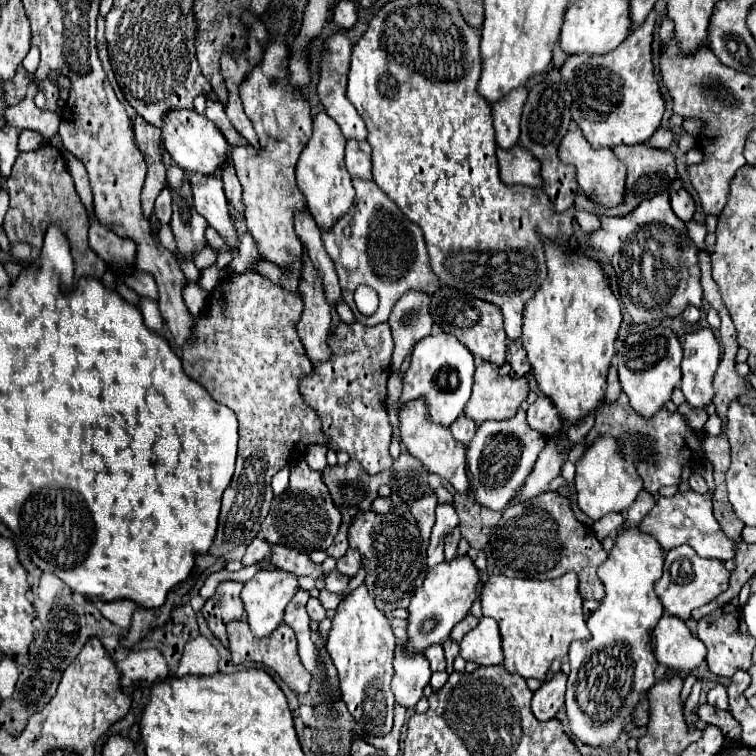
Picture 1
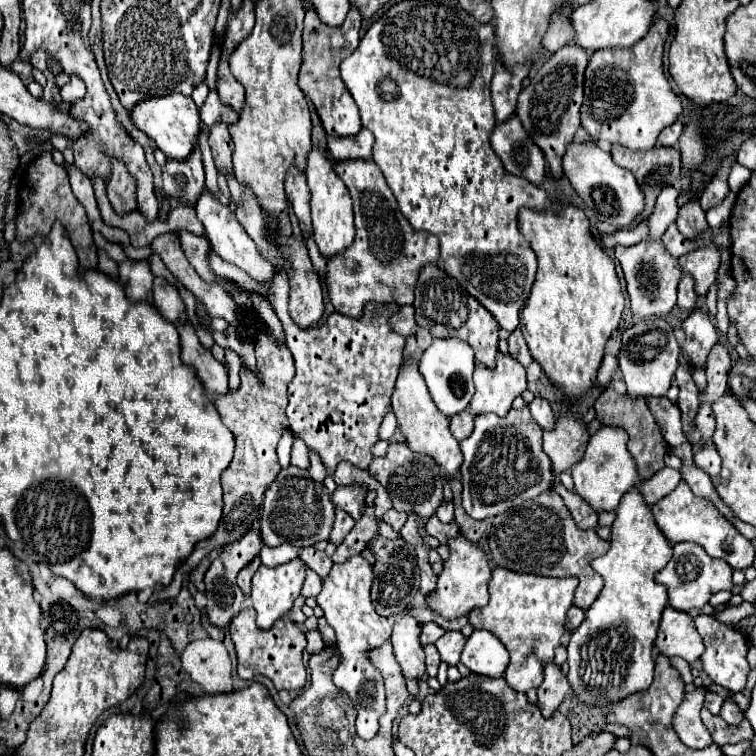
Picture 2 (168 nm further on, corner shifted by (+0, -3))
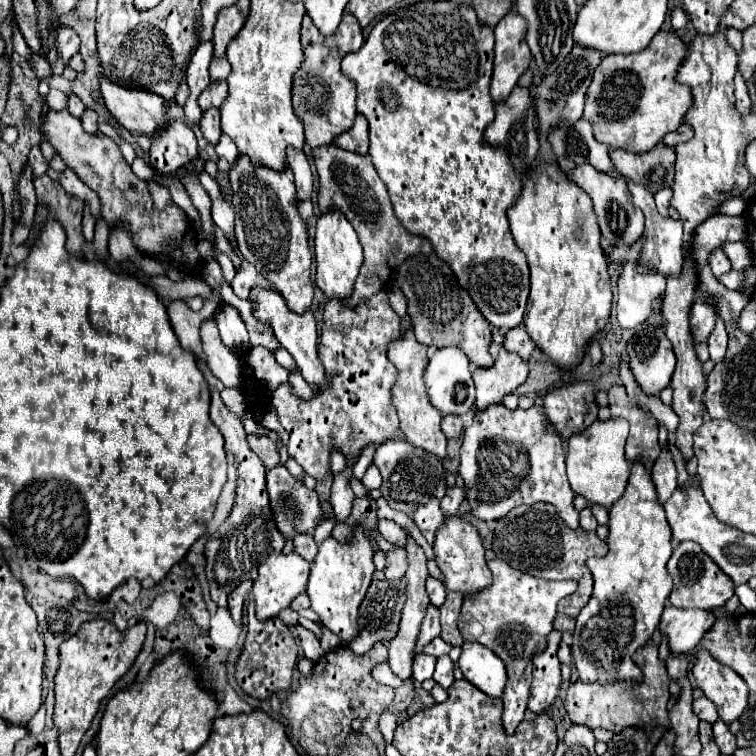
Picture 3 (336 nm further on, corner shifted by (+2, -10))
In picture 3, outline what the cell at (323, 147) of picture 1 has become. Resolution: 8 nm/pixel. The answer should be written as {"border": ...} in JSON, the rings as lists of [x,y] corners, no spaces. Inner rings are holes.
{"border":[[[329,212],[319,216],[317,234],[315,234],[315,258],[317,258],[317,286],[327,298],[345,300],[353,294],[353,284],[357,280],[363,250],[353,226],[341,216],[341,212]]]}

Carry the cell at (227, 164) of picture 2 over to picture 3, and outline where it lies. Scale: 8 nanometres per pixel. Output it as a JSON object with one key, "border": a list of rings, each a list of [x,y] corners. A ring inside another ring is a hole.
{"border":[[[207,108],[203,112],[203,118],[199,122],[199,128],[203,132],[203,136],[207,138],[207,142],[217,144],[219,136],[221,136],[221,126],[219,126],[219,110],[217,108]]]}

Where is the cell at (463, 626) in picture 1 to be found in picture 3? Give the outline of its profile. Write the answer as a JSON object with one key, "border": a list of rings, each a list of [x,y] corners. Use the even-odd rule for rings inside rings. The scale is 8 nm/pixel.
{"border":[[[441,656],[437,658],[437,666],[435,666],[435,674],[433,674],[433,680],[443,686],[443,688],[449,688],[453,684],[453,662],[449,656]]]}

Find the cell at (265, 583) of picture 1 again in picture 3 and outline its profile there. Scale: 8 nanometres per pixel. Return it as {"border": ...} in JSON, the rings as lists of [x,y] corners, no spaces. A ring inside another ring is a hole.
{"border":[[[271,552],[265,564],[259,568],[259,576],[253,584],[253,598],[257,604],[257,618],[267,620],[277,616],[283,608],[289,608],[291,600],[297,598],[301,592],[305,592],[305,584],[309,578],[309,562],[297,556],[295,552],[283,554],[283,552]]]}

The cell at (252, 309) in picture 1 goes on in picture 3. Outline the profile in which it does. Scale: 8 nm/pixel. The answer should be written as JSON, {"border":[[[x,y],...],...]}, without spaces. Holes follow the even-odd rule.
{"border":[[[251,434],[251,436],[247,436],[247,442],[249,442],[249,446],[253,448],[253,452],[261,458],[261,462],[265,464],[267,470],[271,470],[271,468],[275,468],[275,466],[279,464],[277,444],[275,444],[271,438],[267,438],[267,436],[257,438],[255,434]]]}

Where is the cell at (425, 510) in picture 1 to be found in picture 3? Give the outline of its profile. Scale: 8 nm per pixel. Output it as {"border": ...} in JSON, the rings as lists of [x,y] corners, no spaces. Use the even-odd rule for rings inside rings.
{"border":[[[429,604],[427,616],[425,616],[423,622],[421,622],[421,632],[419,632],[419,636],[417,636],[417,642],[415,642],[417,648],[415,648],[415,654],[413,654],[413,656],[421,654],[423,648],[425,648],[433,638],[439,636],[439,632],[441,632],[441,628],[439,628],[439,610],[437,610],[433,604]]]}

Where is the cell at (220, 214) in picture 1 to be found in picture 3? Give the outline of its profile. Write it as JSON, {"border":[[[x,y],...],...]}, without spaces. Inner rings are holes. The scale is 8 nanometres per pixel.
{"border":[[[253,288],[249,300],[253,304],[253,316],[263,322],[269,322],[273,326],[279,344],[295,358],[297,368],[299,368],[301,376],[305,378],[305,382],[309,386],[313,386],[315,390],[325,390],[329,386],[329,380],[325,378],[323,364],[317,358],[317,320],[315,320],[315,314],[311,310],[307,310],[305,314],[295,314],[287,306],[287,302],[281,294],[271,292],[271,290],[263,290],[263,288]]]}

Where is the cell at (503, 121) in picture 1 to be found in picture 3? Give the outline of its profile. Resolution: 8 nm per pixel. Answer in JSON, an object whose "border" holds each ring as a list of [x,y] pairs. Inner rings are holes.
{"border":[[[511,10],[495,26],[495,68],[491,80],[491,96],[495,102],[505,100],[515,88],[519,76],[529,68],[533,56],[525,42],[527,24]]]}

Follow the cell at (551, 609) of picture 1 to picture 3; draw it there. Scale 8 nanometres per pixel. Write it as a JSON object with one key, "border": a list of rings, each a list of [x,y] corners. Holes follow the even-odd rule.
{"border":[[[489,560],[489,570],[493,572],[493,582],[483,592],[467,594],[463,598],[459,614],[459,632],[467,642],[479,642],[493,650],[507,668],[507,686],[503,694],[503,730],[513,734],[517,724],[523,720],[527,710],[529,686],[531,686],[531,658],[545,648],[547,634],[553,630],[553,618],[557,614],[557,602],[577,590],[577,582],[563,580],[553,582],[545,578],[535,578],[531,574],[513,570],[503,560]]]}

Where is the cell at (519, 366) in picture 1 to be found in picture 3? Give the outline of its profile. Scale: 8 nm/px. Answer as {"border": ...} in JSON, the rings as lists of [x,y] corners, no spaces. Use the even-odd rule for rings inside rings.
{"border":[[[523,324],[511,328],[507,334],[505,334],[505,340],[503,340],[505,348],[509,348],[511,352],[517,352],[519,356],[523,356],[523,360],[529,360],[531,352],[535,350],[535,342],[529,338],[527,330]]]}

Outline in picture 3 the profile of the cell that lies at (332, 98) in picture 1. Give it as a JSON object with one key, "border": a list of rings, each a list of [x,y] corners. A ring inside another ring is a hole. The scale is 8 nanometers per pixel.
{"border":[[[305,14],[301,24],[301,44],[305,60],[301,64],[301,74],[293,78],[293,110],[303,122],[305,130],[305,144],[311,148],[331,144],[335,136],[345,132],[345,128],[353,126],[357,116],[355,110],[355,82],[341,72],[341,60],[349,52],[357,52],[363,46],[361,26],[351,14],[343,14],[343,20],[335,34],[323,36],[311,18]]]}

